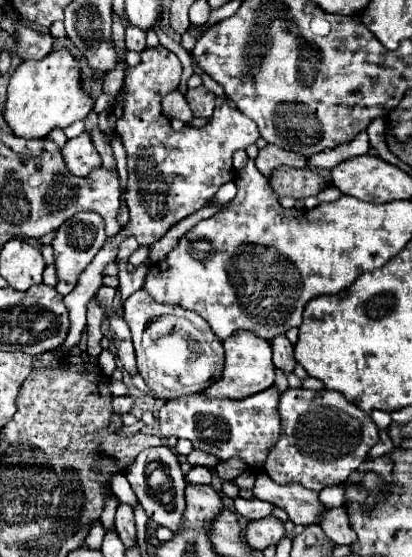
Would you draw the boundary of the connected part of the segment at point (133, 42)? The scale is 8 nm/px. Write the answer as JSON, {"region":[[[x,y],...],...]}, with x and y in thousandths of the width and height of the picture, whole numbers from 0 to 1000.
{"region":[[[306,48],[306,84],[311,92],[345,92],[354,77],[354,59],[330,48]]]}

